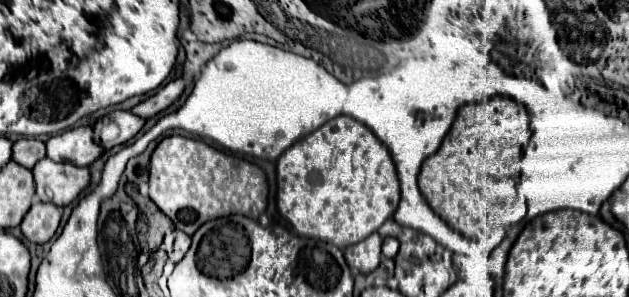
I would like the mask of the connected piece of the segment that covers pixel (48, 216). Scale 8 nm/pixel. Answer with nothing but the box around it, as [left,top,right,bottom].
[20,200,62,244]

